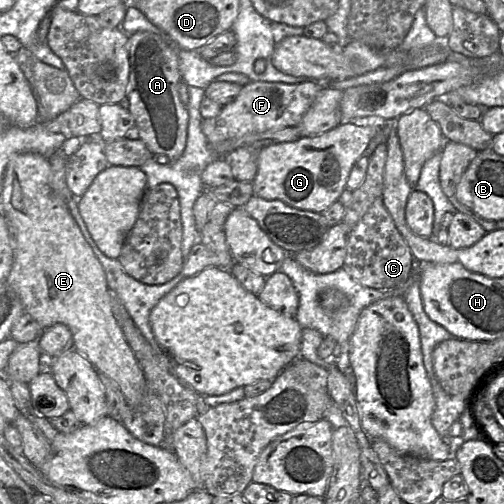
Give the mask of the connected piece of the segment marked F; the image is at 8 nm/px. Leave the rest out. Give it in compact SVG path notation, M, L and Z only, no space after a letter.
M251 81L248 85L243 86L233 102L221 108L218 116L202 118L202 132L209 143L217 143L230 138L239 138L249 133L297 127L322 87L324 87L322 84L316 82L287 84Z

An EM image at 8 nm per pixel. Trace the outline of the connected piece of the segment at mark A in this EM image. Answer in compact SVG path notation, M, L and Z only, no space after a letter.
M136 32L128 40L129 82L127 97L129 112L135 120L139 139L153 154L167 156L170 163L177 161L186 147L189 114L181 103L178 84L182 80L178 56L164 40L152 32Z

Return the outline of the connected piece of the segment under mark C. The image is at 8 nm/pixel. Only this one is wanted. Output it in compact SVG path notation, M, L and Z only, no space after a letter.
M377 199L350 232L344 270L364 286L380 291L402 291L404 297L415 281L415 262L409 245L398 231L383 199Z

